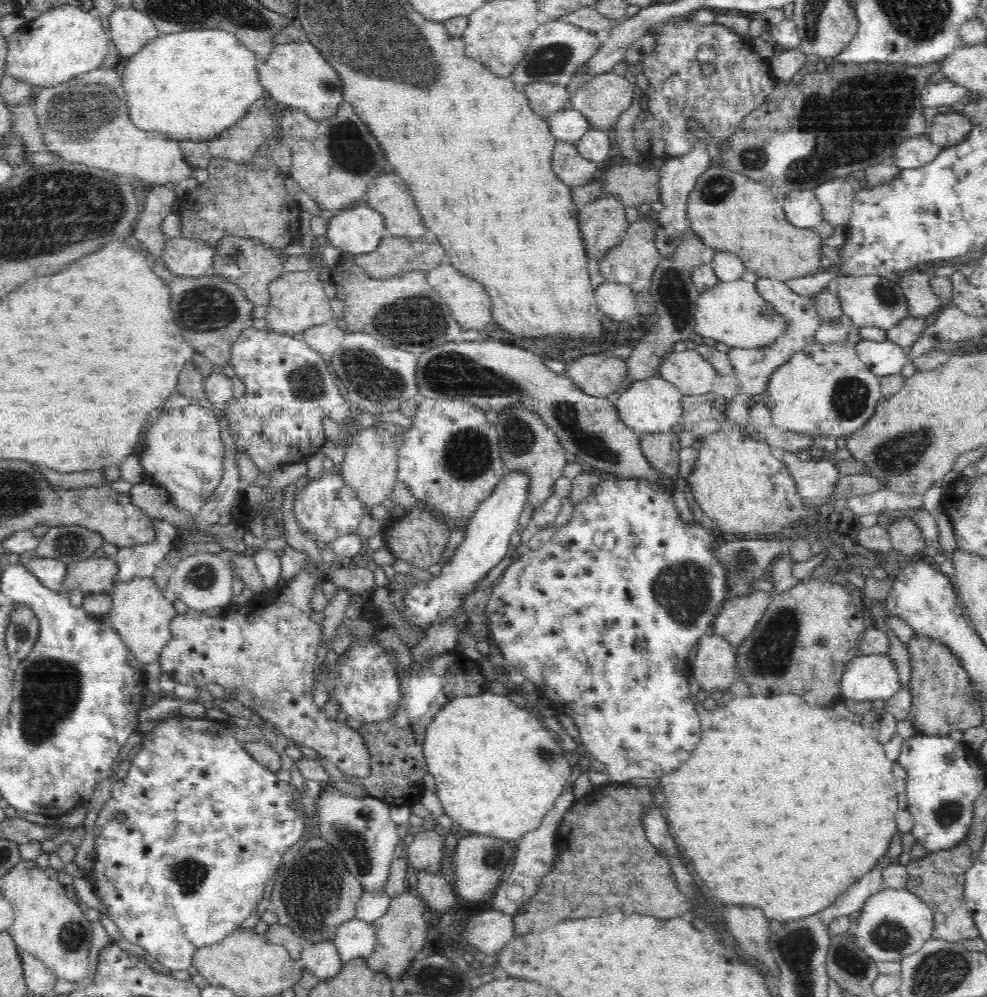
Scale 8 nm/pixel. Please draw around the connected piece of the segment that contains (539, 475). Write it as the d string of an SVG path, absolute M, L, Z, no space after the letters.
M521 405L500 410L495 427L499 434L500 458L504 461L506 472L528 475L530 477L528 506L534 510L542 507L542 504L554 494L555 482L562 476L566 464L564 447L537 414Z

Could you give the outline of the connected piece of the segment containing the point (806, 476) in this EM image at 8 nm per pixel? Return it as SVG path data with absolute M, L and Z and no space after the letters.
M786 451L784 464L795 481L798 495L812 506L824 507L835 494L841 478L835 461L814 459Z

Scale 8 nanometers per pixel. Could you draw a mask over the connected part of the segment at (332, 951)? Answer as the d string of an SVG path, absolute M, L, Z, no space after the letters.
M332 941L306 944L300 960L305 970L316 975L321 981L338 975L344 964Z

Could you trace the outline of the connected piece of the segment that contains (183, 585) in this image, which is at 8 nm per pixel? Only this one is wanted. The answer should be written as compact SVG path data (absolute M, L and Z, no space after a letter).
M231 552L197 553L181 560L171 572L168 588L189 609L212 613L231 603L233 598Z

